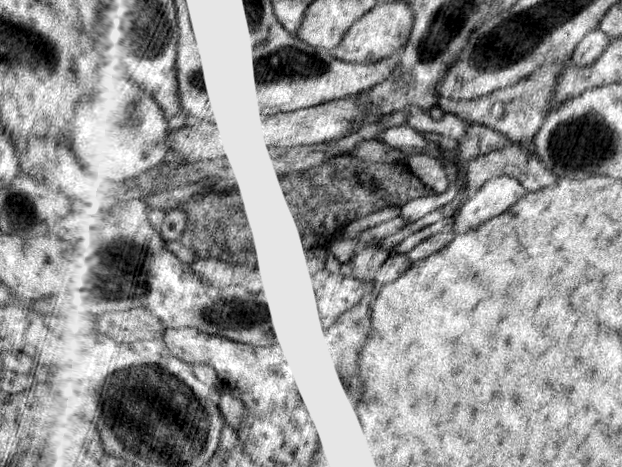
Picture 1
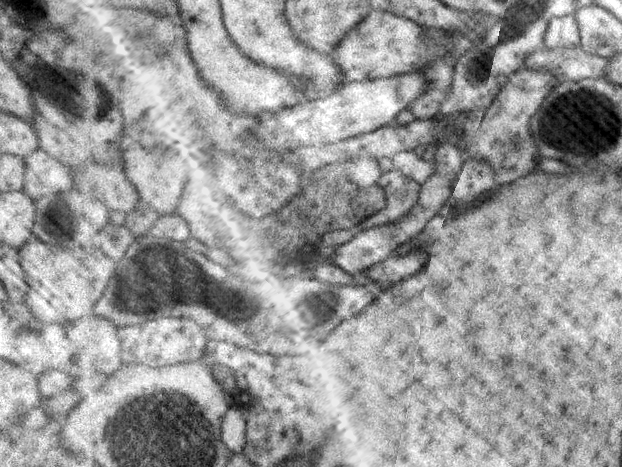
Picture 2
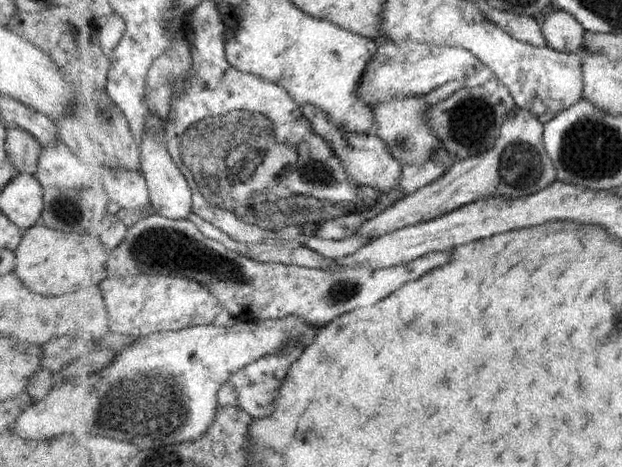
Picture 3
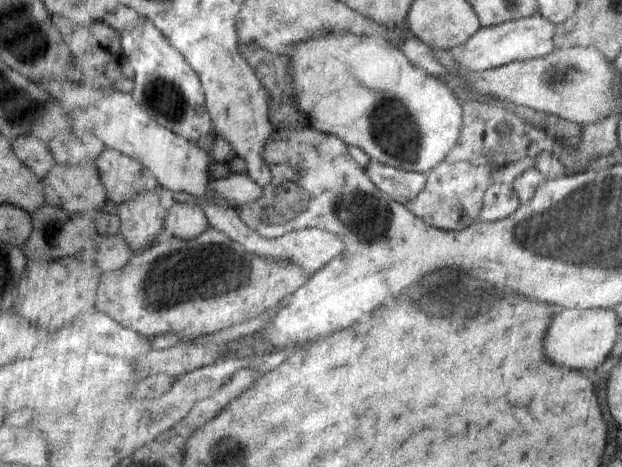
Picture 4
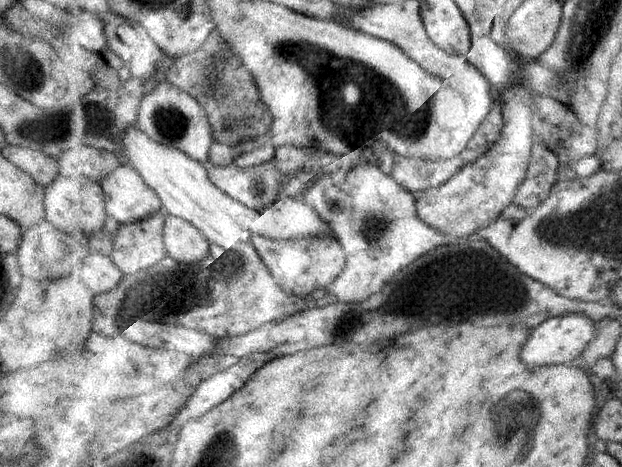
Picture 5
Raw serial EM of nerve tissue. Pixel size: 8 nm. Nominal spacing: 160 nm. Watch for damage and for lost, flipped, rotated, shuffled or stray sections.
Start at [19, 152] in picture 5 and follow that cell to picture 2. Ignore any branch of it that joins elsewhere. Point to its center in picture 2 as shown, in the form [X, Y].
[8, 176]

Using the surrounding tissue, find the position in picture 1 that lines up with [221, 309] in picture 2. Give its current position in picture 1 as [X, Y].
[193, 292]

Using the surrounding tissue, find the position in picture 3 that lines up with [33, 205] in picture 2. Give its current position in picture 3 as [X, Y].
[45, 186]

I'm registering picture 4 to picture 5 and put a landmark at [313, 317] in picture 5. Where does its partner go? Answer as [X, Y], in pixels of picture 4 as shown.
[293, 325]

